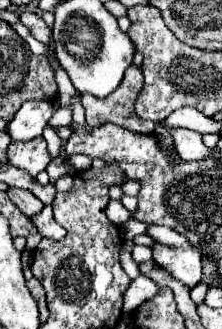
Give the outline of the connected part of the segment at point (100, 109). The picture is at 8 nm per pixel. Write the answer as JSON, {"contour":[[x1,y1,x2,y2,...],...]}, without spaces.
{"contour":[[133,64,129,66,129,70,125,70,125,78,119,84,119,88,107,98,93,98,91,94,83,94,81,104,85,108,87,124,95,128,105,122,113,122,131,132,153,134,155,122,141,120,133,108,141,88,143,88,143,74,141,74,141,68]]}

